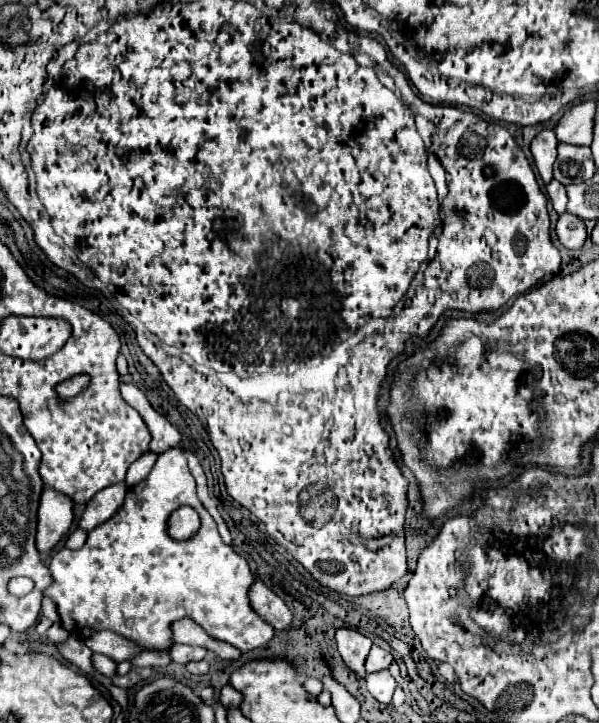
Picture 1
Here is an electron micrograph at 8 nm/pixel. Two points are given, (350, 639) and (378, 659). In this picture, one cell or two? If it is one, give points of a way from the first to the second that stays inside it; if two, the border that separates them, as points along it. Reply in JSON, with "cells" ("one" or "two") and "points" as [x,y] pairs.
{"cells":"two","points":[[367,674],[365,662],[368,658],[368,655],[370,654],[373,645]]}

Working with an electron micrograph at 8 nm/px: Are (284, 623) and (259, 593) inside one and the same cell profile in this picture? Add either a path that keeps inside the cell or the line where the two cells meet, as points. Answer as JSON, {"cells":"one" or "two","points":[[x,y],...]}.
{"cells":"one","points":[[268,614]]}

